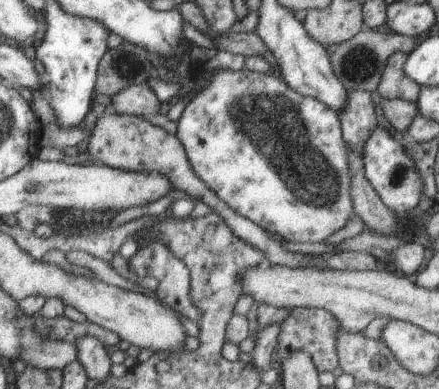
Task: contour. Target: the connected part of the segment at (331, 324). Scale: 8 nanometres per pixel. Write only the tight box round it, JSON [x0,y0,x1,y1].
[279,307,339,372]

